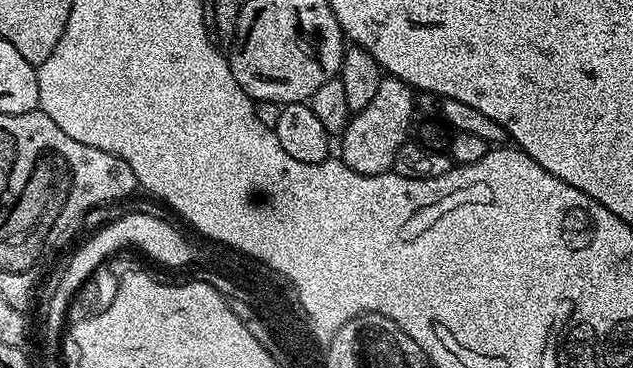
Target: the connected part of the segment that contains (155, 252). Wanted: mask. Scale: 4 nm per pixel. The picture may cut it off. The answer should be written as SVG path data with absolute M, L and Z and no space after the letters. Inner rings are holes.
M132 212L118 219L115 217L88 238L71 256L64 270L59 273L58 286L47 301L48 308L44 318L44 338L42 340L44 344L52 346L52 352L58 352L60 349L60 339L63 336L64 325L67 324L69 302L76 295L81 281L90 270L98 266L102 258L114 254L116 249L124 246L124 240L132 240L132 244L148 249L153 257L160 257L160 260L165 260L169 265L179 268L189 267L195 261L193 244L175 226L164 218L146 212Z

